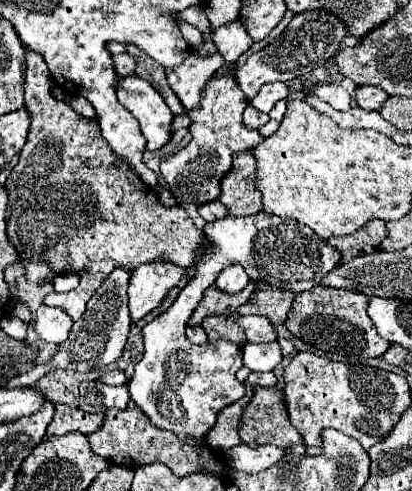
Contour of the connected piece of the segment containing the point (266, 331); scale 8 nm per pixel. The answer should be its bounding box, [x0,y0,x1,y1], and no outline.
[240,316,278,342]

